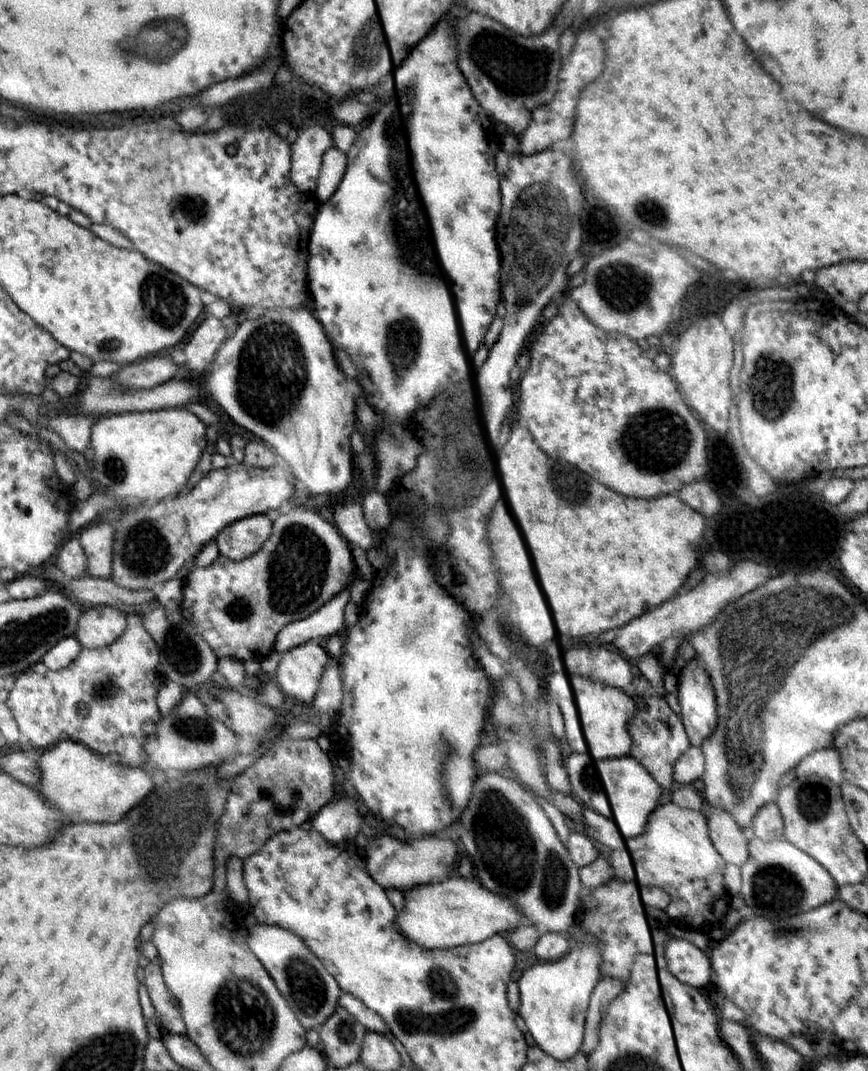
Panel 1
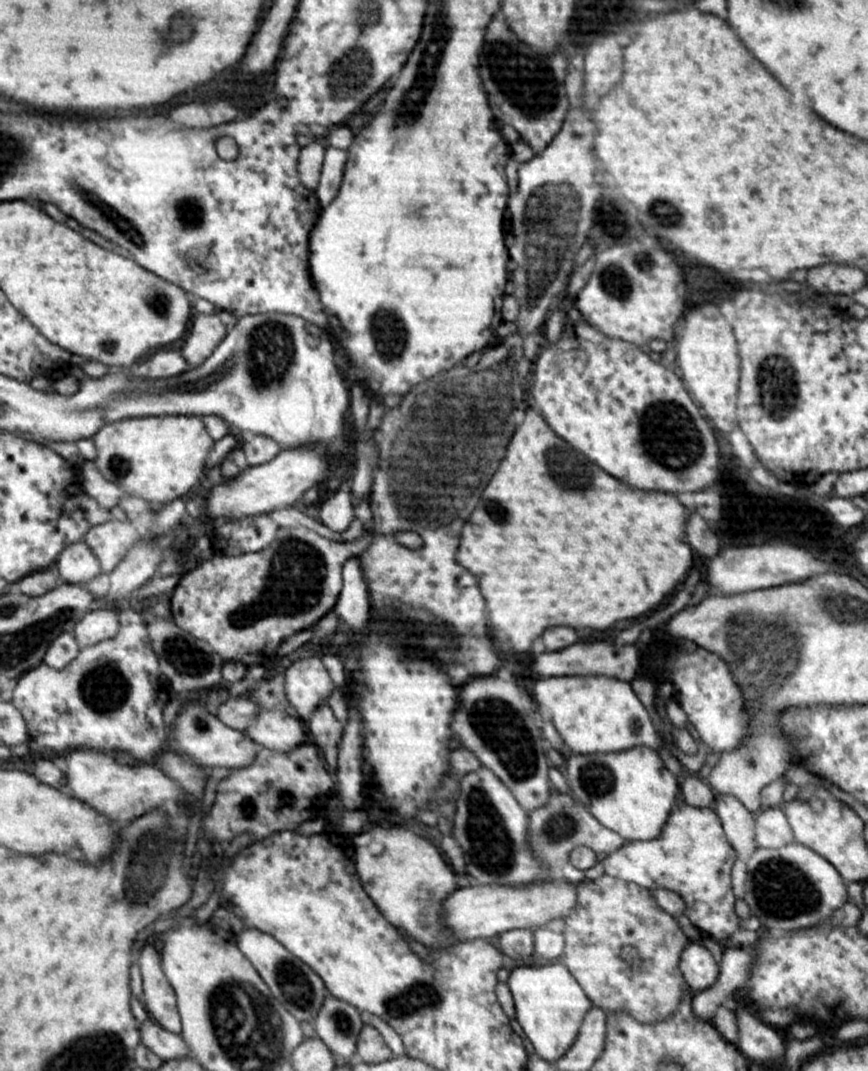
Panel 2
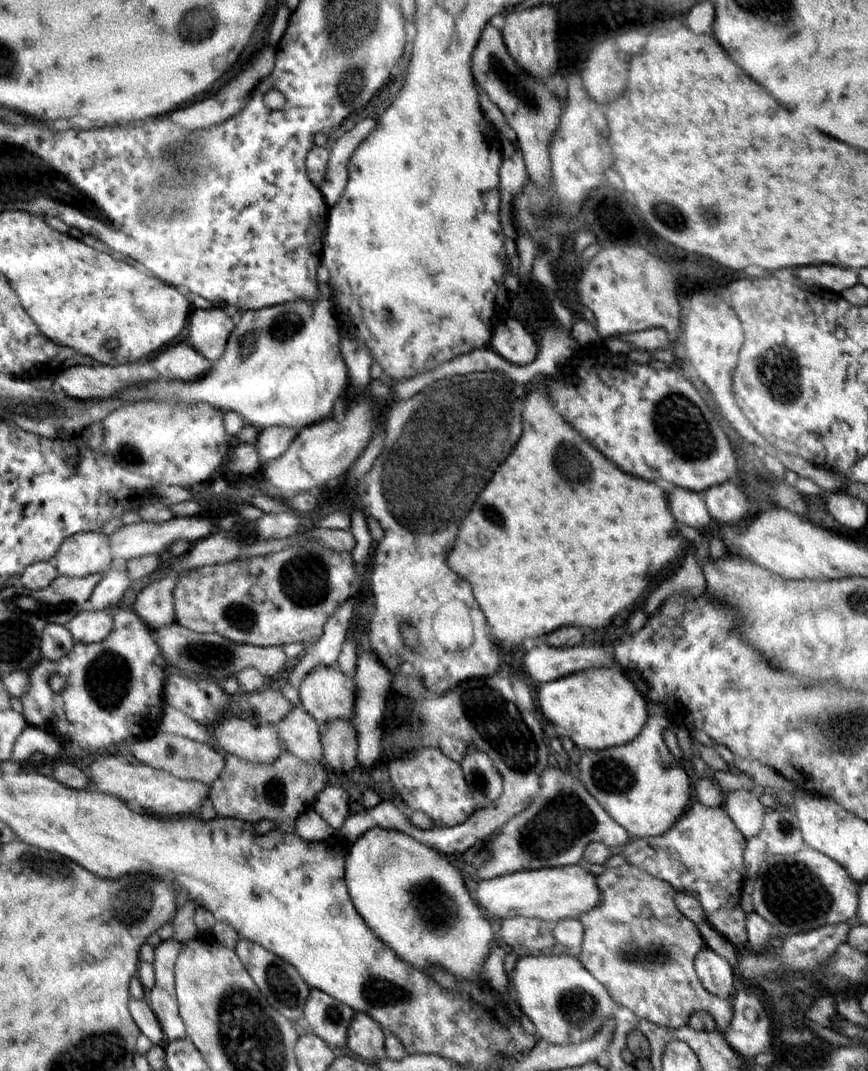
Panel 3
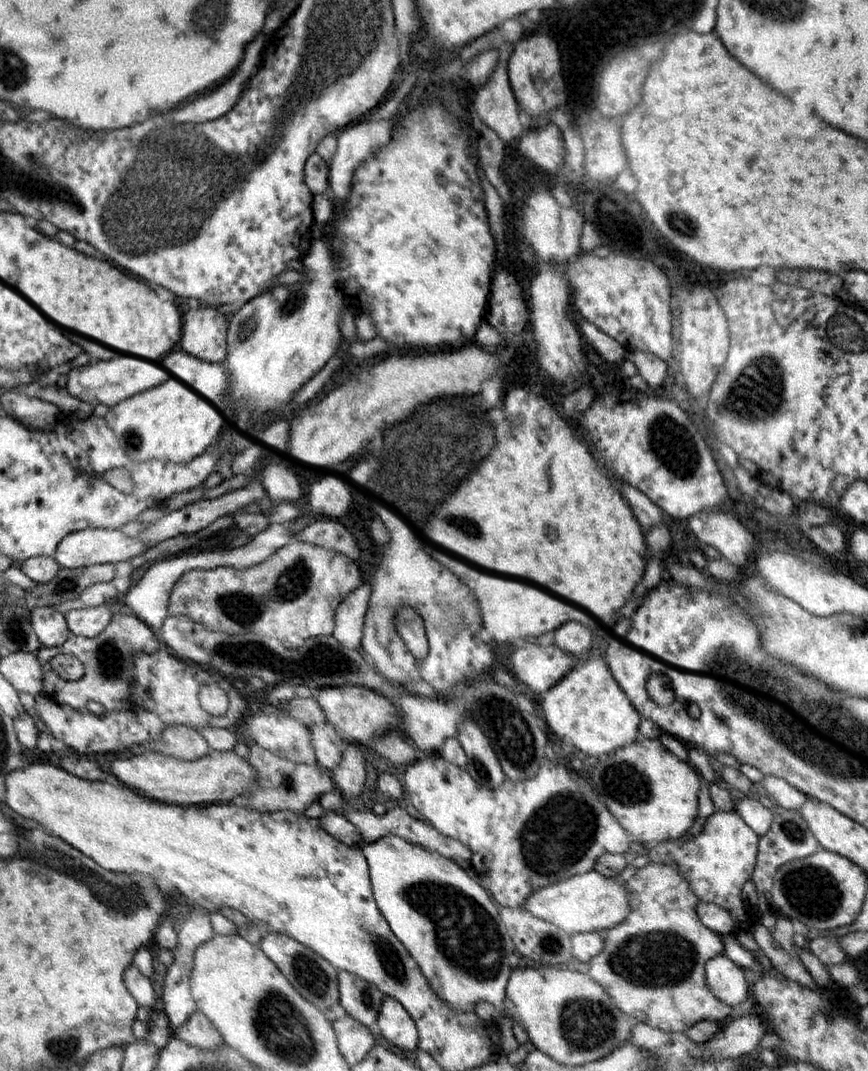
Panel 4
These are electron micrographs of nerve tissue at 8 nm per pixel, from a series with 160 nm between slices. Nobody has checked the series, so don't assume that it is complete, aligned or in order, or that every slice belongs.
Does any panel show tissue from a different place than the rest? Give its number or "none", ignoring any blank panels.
none

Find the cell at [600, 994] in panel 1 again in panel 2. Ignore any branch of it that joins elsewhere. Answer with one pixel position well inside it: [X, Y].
[589, 1047]

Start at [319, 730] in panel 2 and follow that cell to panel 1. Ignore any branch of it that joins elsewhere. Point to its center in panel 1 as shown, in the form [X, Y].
[329, 699]

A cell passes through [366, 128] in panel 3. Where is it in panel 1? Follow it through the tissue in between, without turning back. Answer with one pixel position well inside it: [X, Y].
[334, 166]

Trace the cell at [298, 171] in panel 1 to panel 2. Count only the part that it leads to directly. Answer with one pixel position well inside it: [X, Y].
[310, 162]

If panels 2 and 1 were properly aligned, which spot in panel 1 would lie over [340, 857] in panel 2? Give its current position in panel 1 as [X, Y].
[346, 855]

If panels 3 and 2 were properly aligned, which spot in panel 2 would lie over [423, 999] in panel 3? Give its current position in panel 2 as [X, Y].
[428, 1005]

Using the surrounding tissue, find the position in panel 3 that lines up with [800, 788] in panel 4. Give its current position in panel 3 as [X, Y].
[793, 788]

